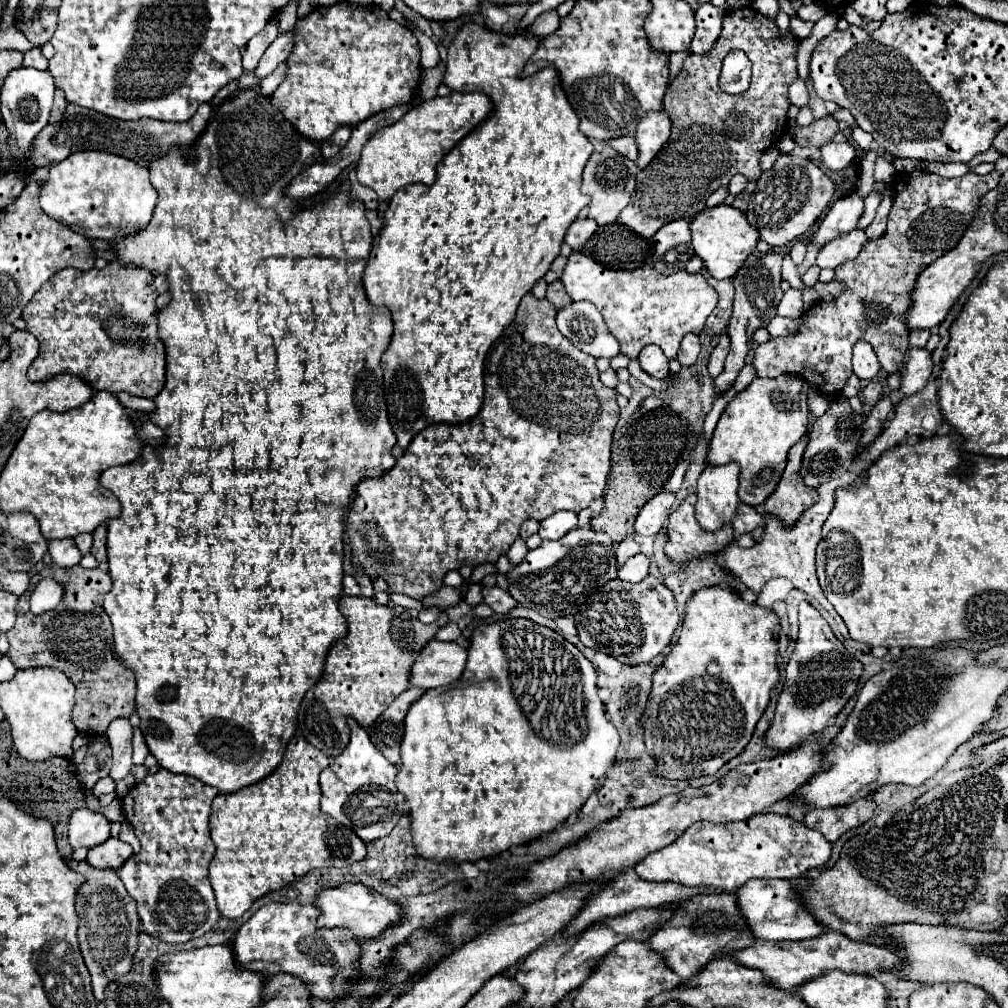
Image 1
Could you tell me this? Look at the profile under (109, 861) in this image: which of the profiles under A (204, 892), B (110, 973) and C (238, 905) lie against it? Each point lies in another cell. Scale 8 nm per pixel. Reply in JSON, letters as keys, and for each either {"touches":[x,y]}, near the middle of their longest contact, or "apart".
{"A":{"touches":[124,862]},"B":{"touches":[99,868]},"C":"apart"}

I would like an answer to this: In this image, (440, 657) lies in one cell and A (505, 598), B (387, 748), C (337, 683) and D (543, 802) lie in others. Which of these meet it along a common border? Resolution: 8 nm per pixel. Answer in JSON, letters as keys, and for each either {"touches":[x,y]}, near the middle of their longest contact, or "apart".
{"A":"apart","B":{"touches":[418,686]},"C":{"touches":[417,659]},"D":{"touches":[465,666]}}

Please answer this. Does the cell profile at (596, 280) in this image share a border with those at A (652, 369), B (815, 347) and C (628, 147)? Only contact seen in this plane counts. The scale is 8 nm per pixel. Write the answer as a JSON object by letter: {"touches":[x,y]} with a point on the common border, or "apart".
{"A":{"touches":[657,346]},"B":"apart","C":"apart"}

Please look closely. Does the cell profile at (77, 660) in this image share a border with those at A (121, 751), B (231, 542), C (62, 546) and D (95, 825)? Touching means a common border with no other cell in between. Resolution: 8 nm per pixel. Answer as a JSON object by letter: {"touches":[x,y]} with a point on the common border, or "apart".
{"A":{"touches":[113,720]},"B":{"touches":[114,642]},"C":{"touches":[65,567]},"D":"apart"}

